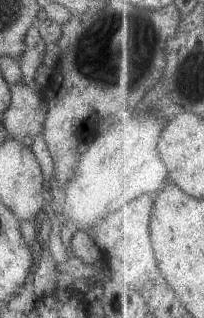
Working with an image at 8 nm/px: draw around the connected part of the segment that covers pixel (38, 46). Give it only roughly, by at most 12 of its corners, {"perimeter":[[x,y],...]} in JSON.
{"perimeter":[[31,26],[17,63],[23,83],[35,91],[35,70],[42,64],[45,42]]}

